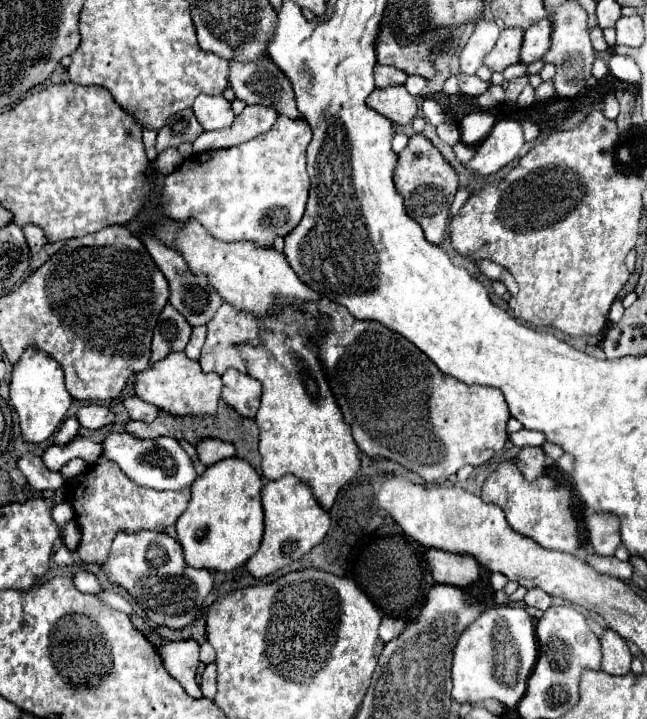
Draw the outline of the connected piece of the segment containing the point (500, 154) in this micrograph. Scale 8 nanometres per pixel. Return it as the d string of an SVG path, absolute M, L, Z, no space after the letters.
M500 120L494 124L492 132L478 144L474 158L468 162L468 170L480 176L498 172L502 166L510 164L520 156L524 146L524 132L518 120Z

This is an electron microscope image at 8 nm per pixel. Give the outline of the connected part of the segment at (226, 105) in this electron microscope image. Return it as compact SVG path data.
M198 96L192 106L198 122L204 126L204 130L220 130L226 128L226 124L232 124L234 112L230 108L230 102L224 96Z

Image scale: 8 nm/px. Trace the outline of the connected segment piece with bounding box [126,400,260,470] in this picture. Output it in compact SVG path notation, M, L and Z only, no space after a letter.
M224 400L218 402L218 410L214 416L174 416L174 414L168 414L164 410L158 410L158 416L154 422L134 422L130 420L126 424L126 430L134 436L140 436L140 438L156 438L156 436L170 436L170 438L176 438L176 440L188 440L190 444L196 444L196 440L200 438L206 438L206 436L214 436L214 438L220 438L224 442L230 442L232 446L236 446L236 456L250 462L256 470L260 468L260 454L258 454L258 426L256 426L256 420L250 420L250 418L244 418L240 416L234 408L230 408Z

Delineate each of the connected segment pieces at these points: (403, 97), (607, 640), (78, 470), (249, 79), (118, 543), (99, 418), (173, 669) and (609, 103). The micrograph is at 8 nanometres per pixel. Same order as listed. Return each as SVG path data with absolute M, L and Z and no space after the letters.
M388 86L382 90L376 88L368 96L368 106L372 106L372 110L386 116L394 124L408 124L418 112L416 98L408 94L404 86Z
M604 630L600 636L600 648L602 648L602 670L608 674L628 674L630 670L630 648L622 636L618 636L614 630Z
M74 458L74 460L70 460L68 464L64 465L60 472L64 481L68 482L68 480L80 476L80 474L86 470L86 466L88 466L88 464L86 464L82 458Z
M262 56L252 64L230 66L230 86L246 104L264 104L278 110L278 114L300 118L292 96L288 78L272 64L270 56Z
M118 532L108 558L98 568L104 570L110 584L124 588L154 624L168 628L184 628L194 622L204 598L212 590L212 574L204 568L188 566L182 546L166 532Z
M90 404L90 406L82 406L82 408L76 412L76 418L78 418L78 422L80 422L82 428L98 430L98 428L102 428L102 426L112 424L114 414L112 414L106 406Z
M196 640L170 642L170 644L160 646L158 650L164 662L164 668L182 684L186 694L192 698L202 698L202 692L194 680L196 668L200 664L198 652L200 652L200 644Z
M608 94L608 96L604 98L604 114L606 114L608 118L616 120L616 116L618 116L618 110L620 110L620 106L618 106L618 100L616 100L616 96L614 96L614 94Z

